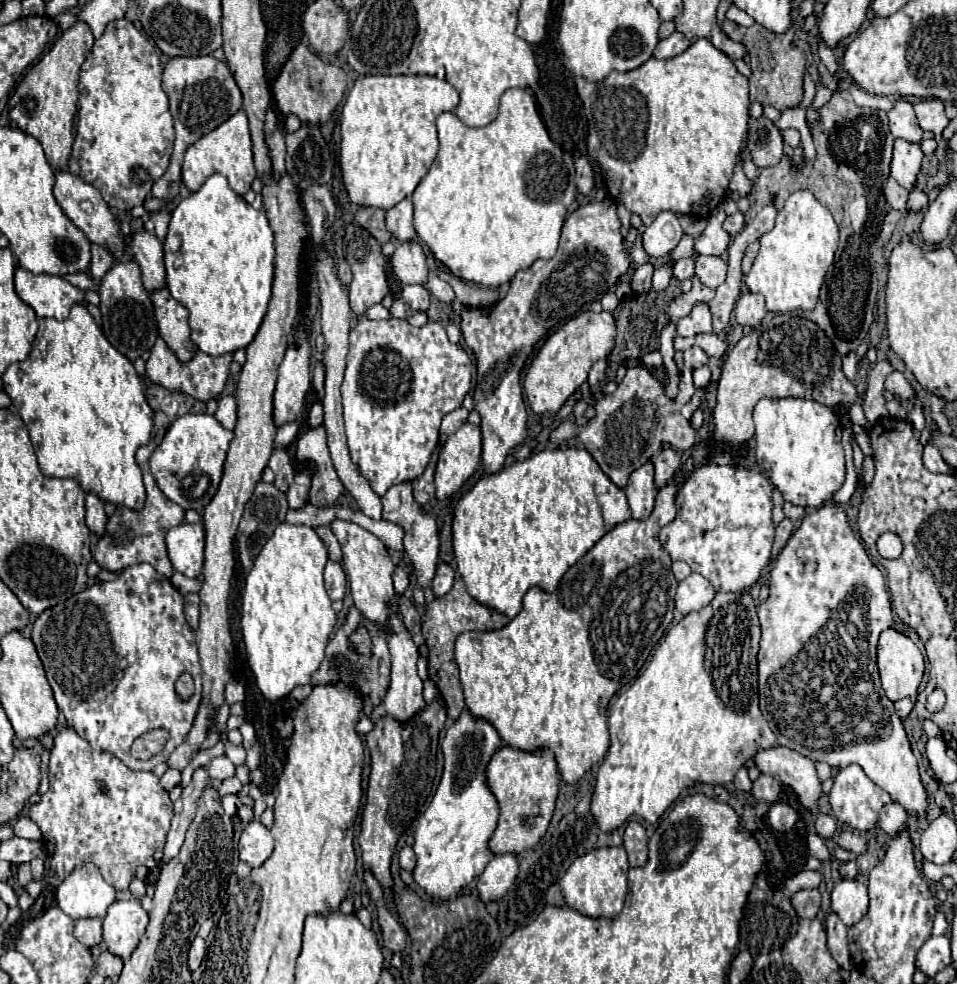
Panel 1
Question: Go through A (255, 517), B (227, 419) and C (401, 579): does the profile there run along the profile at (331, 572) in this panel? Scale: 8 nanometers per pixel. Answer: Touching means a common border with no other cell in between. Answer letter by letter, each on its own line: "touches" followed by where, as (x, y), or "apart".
A: apart
B: apart
C: apart

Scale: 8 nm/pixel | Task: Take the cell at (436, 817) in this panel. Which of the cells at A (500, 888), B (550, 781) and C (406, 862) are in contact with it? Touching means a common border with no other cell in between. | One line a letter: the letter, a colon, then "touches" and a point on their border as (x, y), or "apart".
A: touches (485, 867)
B: touches (495, 799)
C: touches (415, 858)

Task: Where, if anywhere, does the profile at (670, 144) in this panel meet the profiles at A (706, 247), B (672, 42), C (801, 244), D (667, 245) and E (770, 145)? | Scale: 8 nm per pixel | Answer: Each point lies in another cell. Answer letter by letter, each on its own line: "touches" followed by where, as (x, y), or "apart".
A: touches (711, 211)
B: touches (674, 55)
C: apart
D: touches (660, 213)
E: touches (746, 134)

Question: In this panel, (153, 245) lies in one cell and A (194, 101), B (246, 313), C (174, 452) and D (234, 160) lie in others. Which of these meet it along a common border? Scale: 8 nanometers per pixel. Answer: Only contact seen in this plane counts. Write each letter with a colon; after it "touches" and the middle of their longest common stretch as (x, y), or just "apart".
A: apart
B: touches (164, 262)
C: apart
D: apart

